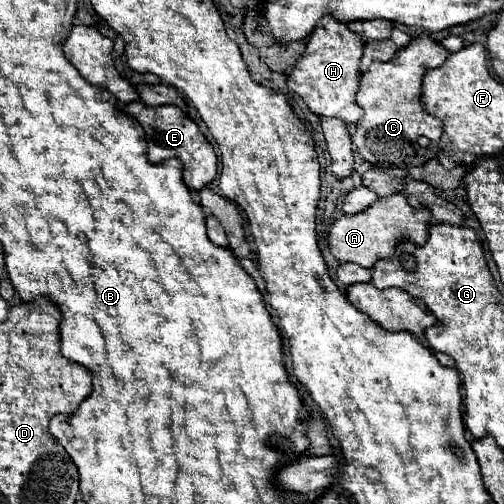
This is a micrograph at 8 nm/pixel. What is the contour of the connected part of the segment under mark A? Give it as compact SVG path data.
M394 194L380 198L368 210L352 216L342 216L332 224L330 230L330 252L340 262L356 262L364 268L372 268L380 258L390 256L400 240L412 240L414 244L422 246L428 240L428 228L432 224L430 208L412 208L408 204L406 194Z

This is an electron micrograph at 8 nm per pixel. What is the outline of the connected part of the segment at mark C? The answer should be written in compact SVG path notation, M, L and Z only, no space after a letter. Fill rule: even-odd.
M422 36L414 38L406 48L400 48L390 62L372 62L360 78L356 92L356 104L364 110L364 116L356 124L352 144L356 152L370 164L380 168L414 168L426 164L438 148L444 132L442 120L426 114L420 104L422 76L426 70L438 68L446 60L448 52L434 40ZM418 138L430 138L428 148L418 146Z

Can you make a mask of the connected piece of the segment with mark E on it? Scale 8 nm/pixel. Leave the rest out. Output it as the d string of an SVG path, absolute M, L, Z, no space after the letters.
M130 102L124 106L124 112L134 116L142 124L148 138L148 160L152 164L168 158L180 158L184 164L184 182L190 190L200 190L214 180L218 172L218 158L214 146L200 132L198 124L190 120L178 106L144 106L140 102Z

